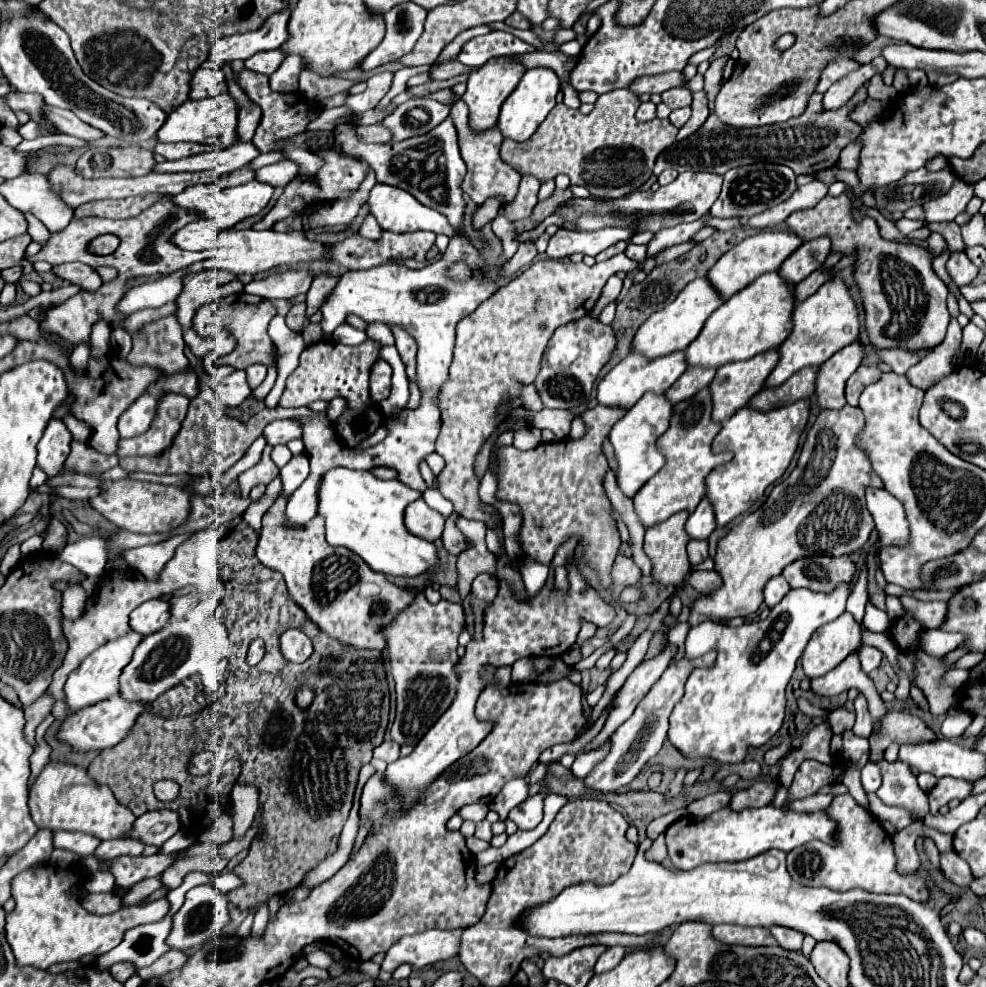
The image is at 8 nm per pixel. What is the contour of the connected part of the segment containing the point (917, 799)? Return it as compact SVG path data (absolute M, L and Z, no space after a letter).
M880 761L878 767L882 769L882 787L876 795L886 805L896 805L912 811L918 821L928 813L928 795L918 787L916 777L910 773L910 767L902 761L888 763Z

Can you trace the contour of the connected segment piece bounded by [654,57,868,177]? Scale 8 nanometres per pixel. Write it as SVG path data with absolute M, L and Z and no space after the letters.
M726 57L714 59L704 73L704 91L710 101L710 117L706 123L690 137L684 141L674 141L666 151L656 161L654 175L658 177L662 169L676 169L678 173L684 171L708 171L708 173L718 173L724 175L730 167L740 167L746 163L766 161L766 163L782 163L790 167L796 175L814 175L822 169L834 167L838 161L840 151L854 141L854 137L860 135L860 125L848 119L848 113L852 107L856 107L860 101L864 101L866 89L858 89L850 103L846 107L840 107L838 111L826 111L822 107L822 95L814 93L810 95L810 103L806 111L794 119L788 119L786 123L776 123L776 125L766 125L766 127L756 127L756 129L736 129L726 123L722 123L714 115L714 97L720 91L720 81L722 81L722 67L724 67Z

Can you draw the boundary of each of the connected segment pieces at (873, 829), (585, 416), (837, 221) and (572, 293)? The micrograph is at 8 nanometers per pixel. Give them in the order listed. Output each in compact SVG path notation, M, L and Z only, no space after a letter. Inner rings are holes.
M838 795L826 809L838 821L838 845L812 841L788 853L788 873L794 881L806 887L830 887L834 891L864 889L870 893L904 893L914 901L928 901L930 889L916 873L900 875L896 871L894 845L888 833L880 827L878 819L866 813L850 795Z
M598 405L582 413L582 421L586 423L586 435L582 439L574 441L568 437L558 443L542 443L532 451L504 447L500 449L498 461L498 499L518 503L524 513L524 525L520 531L524 555L540 563L550 563L554 551L570 535L578 535L584 545L584 561L598 571L604 587L612 585L610 571L622 541L610 513L610 501L602 487L608 469L602 444L622 415L626 415L626 411L618 411L618 407Z
M826 195L816 207L794 211L786 219L788 229L792 229L804 241L818 239L828 235L832 239L832 251L842 251L844 255L852 253L854 249L860 251L856 261L856 281L860 285L860 295L864 301L866 311L866 327L870 333L872 343L878 349L934 349L938 347L950 323L950 313L946 309L948 289L942 279L932 271L932 255L930 251L910 243L894 243L886 241L878 233L878 225L874 219L862 219L860 223L854 221L850 211L848 195ZM904 309L904 325L896 323L898 311ZM900 325L900 329L898 329Z
M624 253L604 263L596 263L594 267L552 259L538 261L518 279L500 287L496 295L458 323L448 379L438 393L442 431L436 441L436 453L446 461L442 475L438 475L440 493L452 501L458 515L482 521L488 529L496 529L500 515L490 515L480 509L480 477L474 473L476 455L500 423L510 419L514 411L522 407L522 387L534 383L552 333L558 327L588 315L608 277L638 267L640 265L630 261ZM500 381L506 381L504 387ZM500 403L508 403L508 413L498 413Z

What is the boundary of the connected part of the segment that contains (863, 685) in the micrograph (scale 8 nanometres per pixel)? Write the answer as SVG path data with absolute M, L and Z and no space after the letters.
M852 653L850 659L842 661L834 671L830 671L828 675L822 675L818 679L812 679L812 683L810 683L812 693L822 695L822 697L840 695L842 691L848 691L850 687L856 687L868 699L874 721L886 713L886 705L880 699L880 693L876 691L874 683L868 679L868 675L858 665L858 653Z

